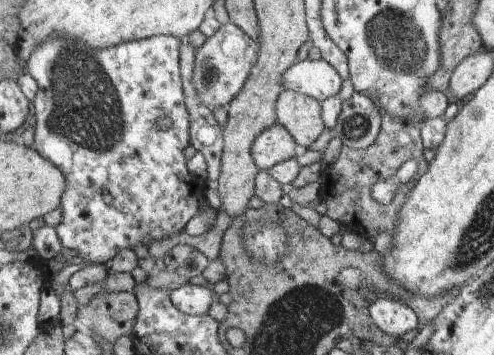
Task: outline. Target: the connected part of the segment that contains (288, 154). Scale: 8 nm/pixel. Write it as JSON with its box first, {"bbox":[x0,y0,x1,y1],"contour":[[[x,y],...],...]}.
{"bbox":[252,124,301,170],"contour":[[[281,124],[264,130],[252,148],[260,170],[268,170],[283,161],[295,158],[301,149],[296,138]]]}

